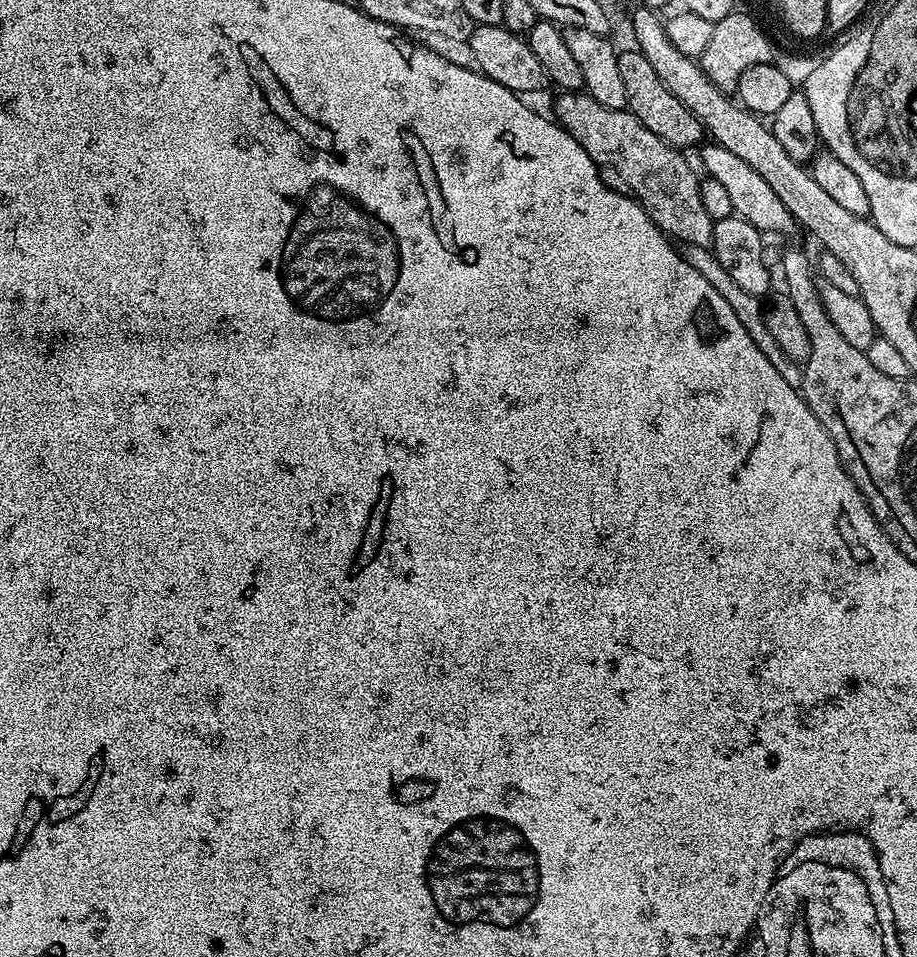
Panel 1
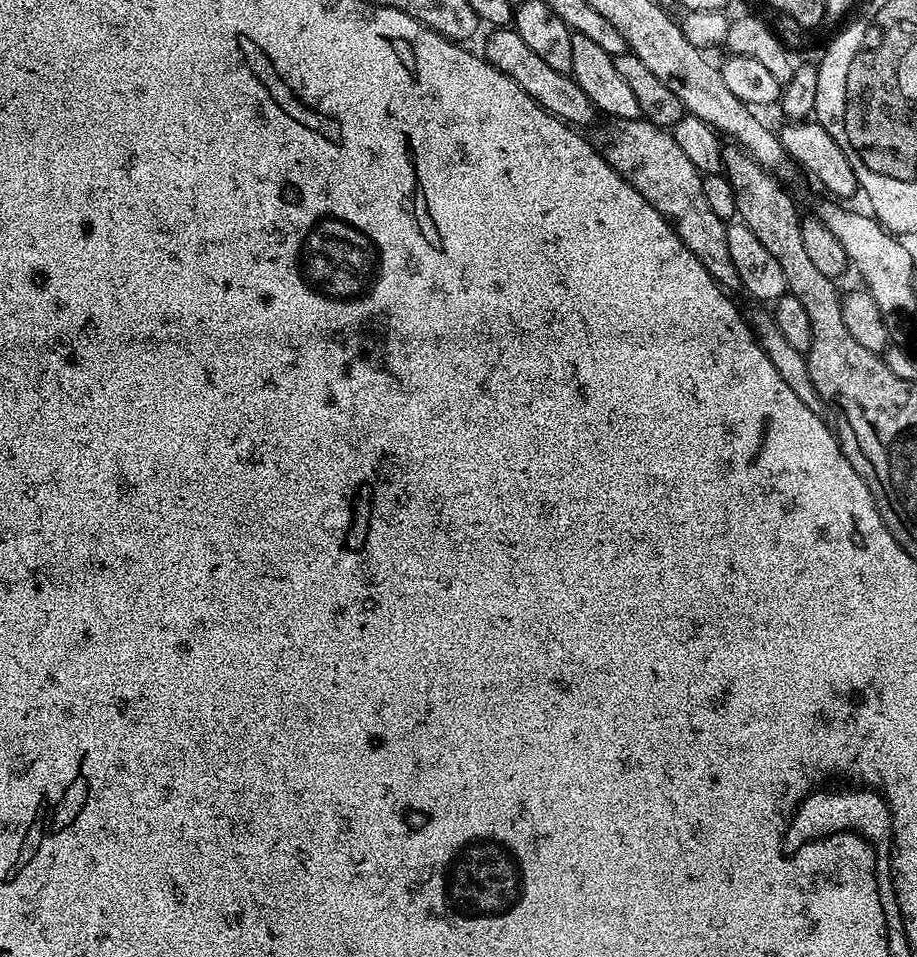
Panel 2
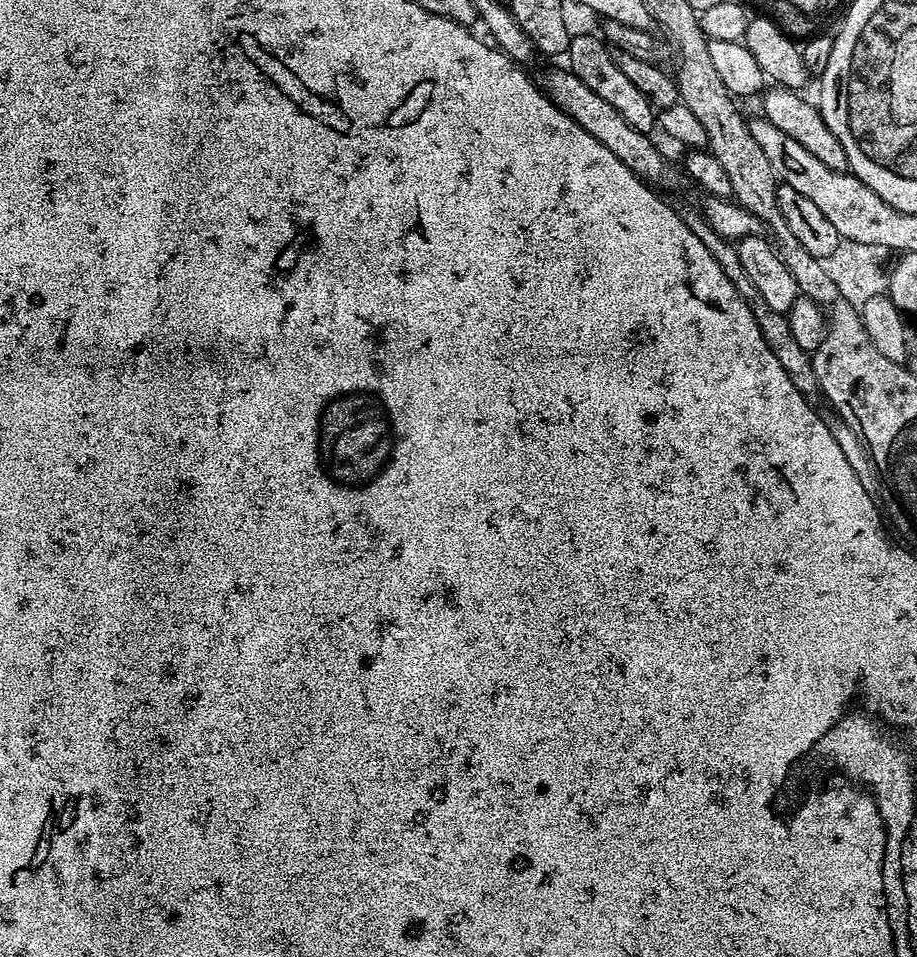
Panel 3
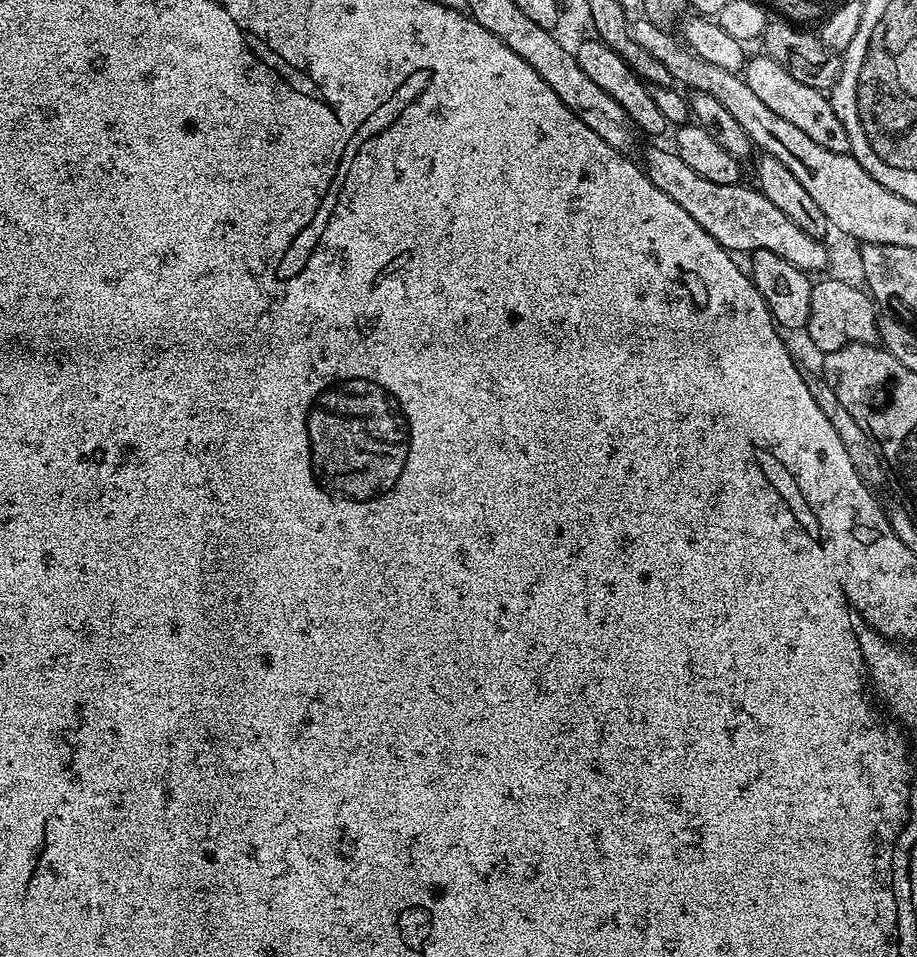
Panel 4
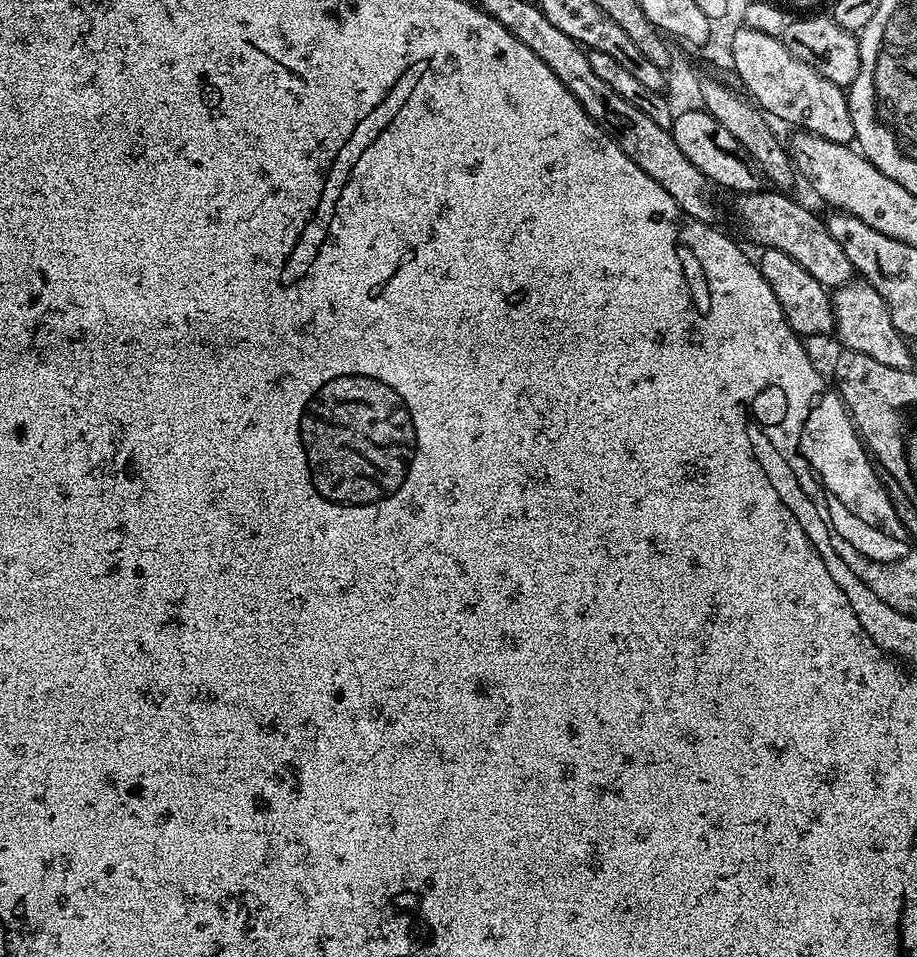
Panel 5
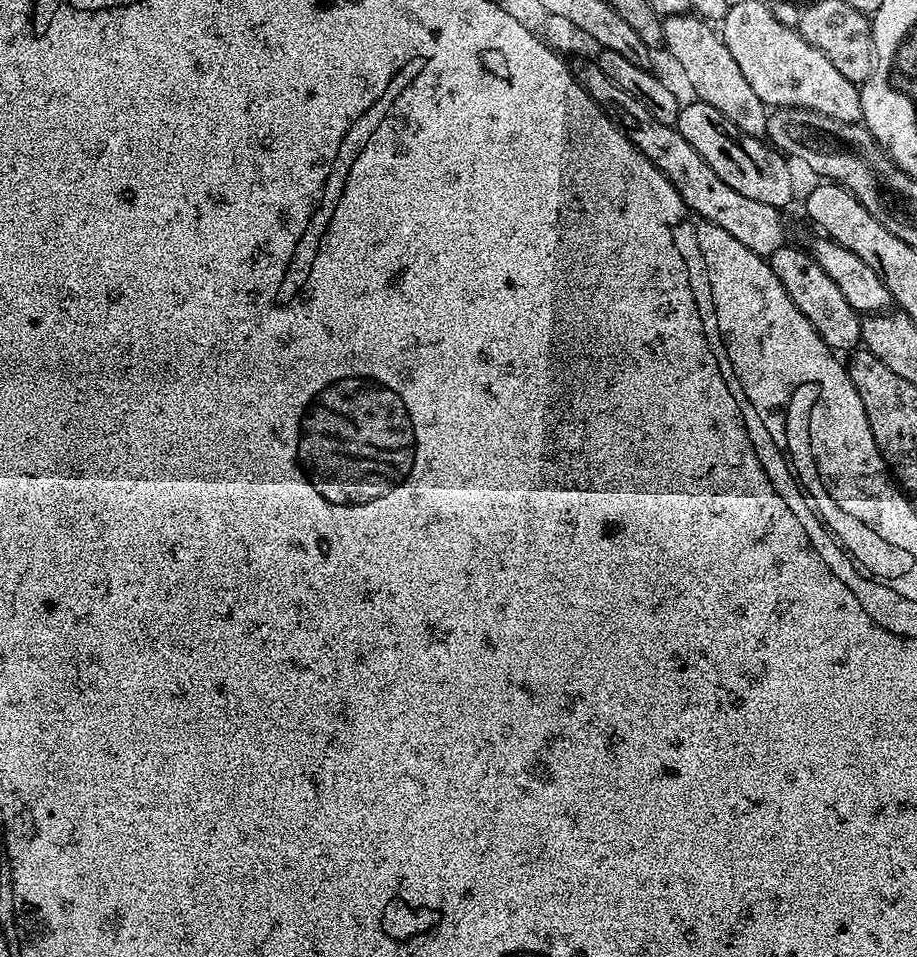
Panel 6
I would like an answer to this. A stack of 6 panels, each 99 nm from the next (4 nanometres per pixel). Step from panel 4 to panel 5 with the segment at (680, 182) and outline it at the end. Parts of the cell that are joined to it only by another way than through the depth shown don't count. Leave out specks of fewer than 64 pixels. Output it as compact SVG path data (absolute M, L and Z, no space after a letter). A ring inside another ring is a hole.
M780 190L745 192L737 195L735 200L736 216L745 234L754 243L760 244L761 249L773 248L782 250L782 254L790 254L794 262L798 262L808 274L818 279L820 285L829 290L835 290L853 279L854 270L846 258L846 250L842 250L842 246L830 238L827 223L821 217L819 220L806 205L791 200L788 194Z

